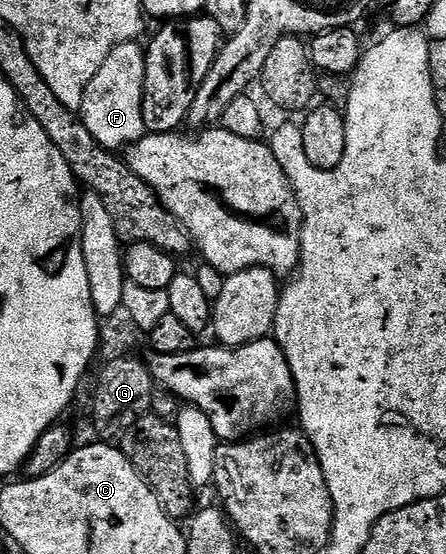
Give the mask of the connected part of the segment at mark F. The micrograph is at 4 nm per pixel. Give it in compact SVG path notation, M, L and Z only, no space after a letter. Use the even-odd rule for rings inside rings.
M131 42L114 48L96 78L88 82L88 90L84 90L80 119L102 148L125 150L147 135L142 113L146 48L140 45Z

